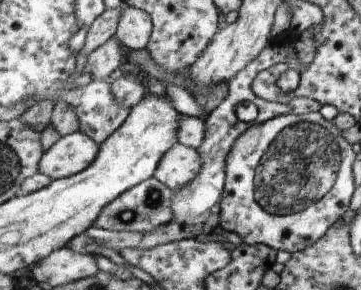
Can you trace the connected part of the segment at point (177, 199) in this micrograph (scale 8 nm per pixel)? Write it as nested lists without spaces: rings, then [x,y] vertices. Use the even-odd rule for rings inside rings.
[[[291,33],[285,34],[280,37],[272,38],[269,45],[262,51],[262,54],[251,62],[242,72],[238,73],[236,78],[233,78],[228,85],[228,94],[225,99],[218,105],[206,118],[206,132],[202,144],[197,148],[200,153],[203,167],[199,172],[199,175],[191,180],[190,183],[185,184],[180,190],[177,190],[172,195],[171,209],[173,212],[173,219],[163,225],[158,225],[156,228],[149,231],[136,232],[136,231],[113,231],[110,229],[101,229],[92,225],[87,228],[84,234],[75,236],[76,240],[72,240],[70,248],[74,252],[80,252],[80,243],[84,243],[83,238],[89,238],[88,252],[86,254],[94,255],[94,252],[101,252],[100,254],[106,255],[111,258],[116,264],[124,264],[124,266],[130,265],[129,262],[119,253],[119,251],[125,248],[139,248],[139,249],[151,249],[172,241],[181,241],[184,239],[198,238],[198,234],[212,234],[214,228],[220,225],[221,221],[221,202],[224,194],[226,179],[227,179],[227,156],[231,151],[232,145],[235,140],[245,133],[254,122],[263,123],[278,115],[285,115],[294,113],[301,115],[308,112],[318,112],[322,105],[314,99],[308,97],[296,97],[294,98],[294,106],[286,106],[286,103],[279,103],[276,101],[269,101],[259,97],[252,88],[254,79],[260,71],[273,67],[278,63],[285,63],[288,58],[289,51],[295,51]],[[244,102],[253,102],[258,108],[258,115],[254,121],[243,122],[238,118],[236,110],[240,104]]]

